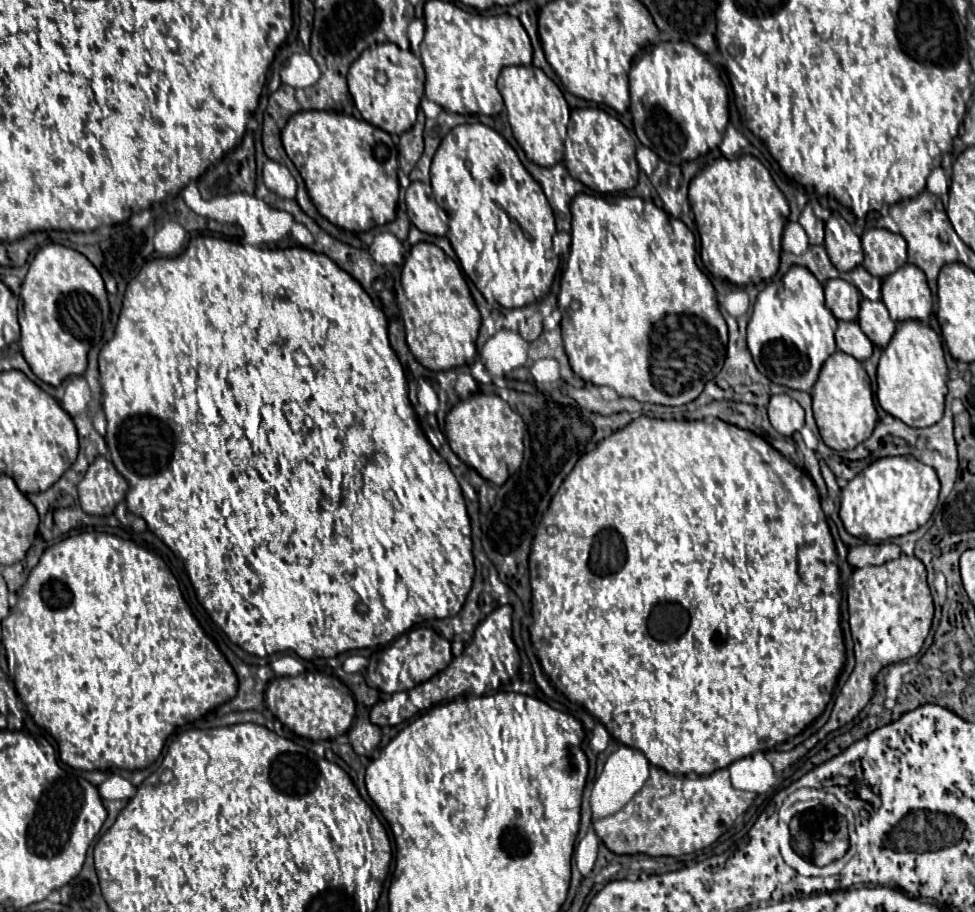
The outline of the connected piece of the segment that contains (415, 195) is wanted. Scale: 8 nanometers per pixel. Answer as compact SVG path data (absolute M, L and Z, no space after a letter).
M412 181L406 189L406 207L410 221L428 235L444 235L448 227L438 217L438 205L432 195L432 187L420 181Z

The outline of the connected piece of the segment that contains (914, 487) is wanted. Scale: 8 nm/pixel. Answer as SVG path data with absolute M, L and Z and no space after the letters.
M882 457L848 481L842 489L840 519L846 531L854 537L862 537L866 541L886 541L922 527L938 503L938 491L940 481L936 471L916 457Z

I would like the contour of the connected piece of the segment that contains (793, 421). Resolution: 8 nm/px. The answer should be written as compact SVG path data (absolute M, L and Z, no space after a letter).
M772 395L770 405L768 405L768 417L772 427L780 435L794 435L804 427L804 409L800 407L798 401L794 401L788 395Z

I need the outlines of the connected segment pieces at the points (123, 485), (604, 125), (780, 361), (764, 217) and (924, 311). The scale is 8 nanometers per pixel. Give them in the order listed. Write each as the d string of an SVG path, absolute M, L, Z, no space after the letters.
M96 457L84 479L78 483L78 501L88 515L110 515L126 497L126 491L128 483L116 471L112 461L106 457Z
M562 91L560 95L546 95L546 113L554 119L562 141L556 163L560 163L564 155L564 165L568 167L570 175L574 179L580 179L586 187L594 191L616 193L632 189L638 183L640 169L636 163L636 144L631 132L618 119L610 117L606 111L598 107L574 109L572 113L570 111Z
M800 265L790 267L782 285L768 285L756 297L748 321L748 349L762 375L776 385L810 391L818 379L822 363L836 351L836 317L824 303L824 289L818 279Z
M744 154L733 160L716 159L692 179L688 198L700 233L700 257L714 277L746 287L778 271L780 239L790 208L770 171L756 157Z
M902 265L882 281L882 301L894 321L926 319L932 311L932 293L924 271L916 265Z

